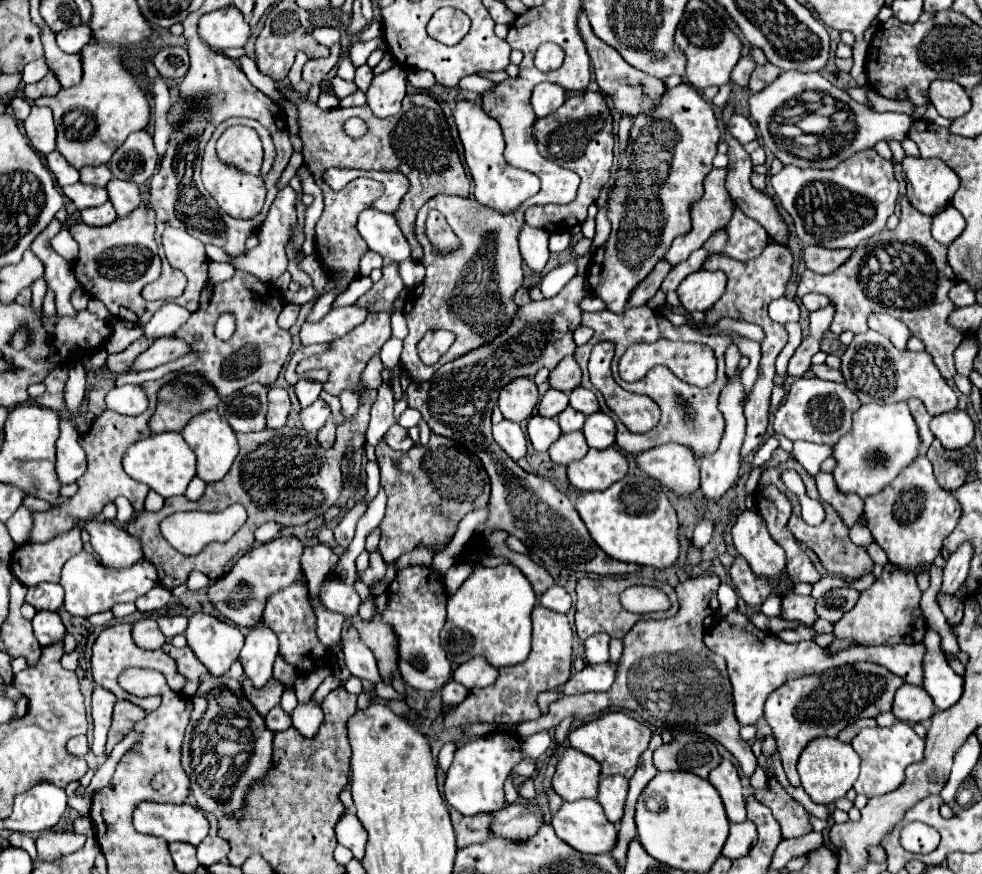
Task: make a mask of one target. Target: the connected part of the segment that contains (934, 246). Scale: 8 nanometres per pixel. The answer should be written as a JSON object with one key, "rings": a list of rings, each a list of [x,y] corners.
{"rings":[[[903,196],[901,204],[901,222],[891,234],[889,242],[885,242],[885,250],[891,256],[891,262],[881,264],[877,256],[873,256],[873,238],[861,242],[851,258],[841,264],[831,274],[817,274],[813,270],[805,270],[797,296],[805,292],[823,292],[835,304],[835,318],[829,326],[833,334],[841,334],[843,330],[851,330],[853,334],[863,334],[869,330],[867,316],[873,312],[883,312],[893,318],[899,318],[907,324],[907,328],[923,340],[925,350],[931,354],[937,370],[945,380],[955,376],[953,352],[965,338],[965,334],[949,324],[951,312],[957,308],[949,300],[949,290],[959,282],[947,262],[947,248],[937,244],[931,236],[931,216],[917,212],[907,196]]]}

